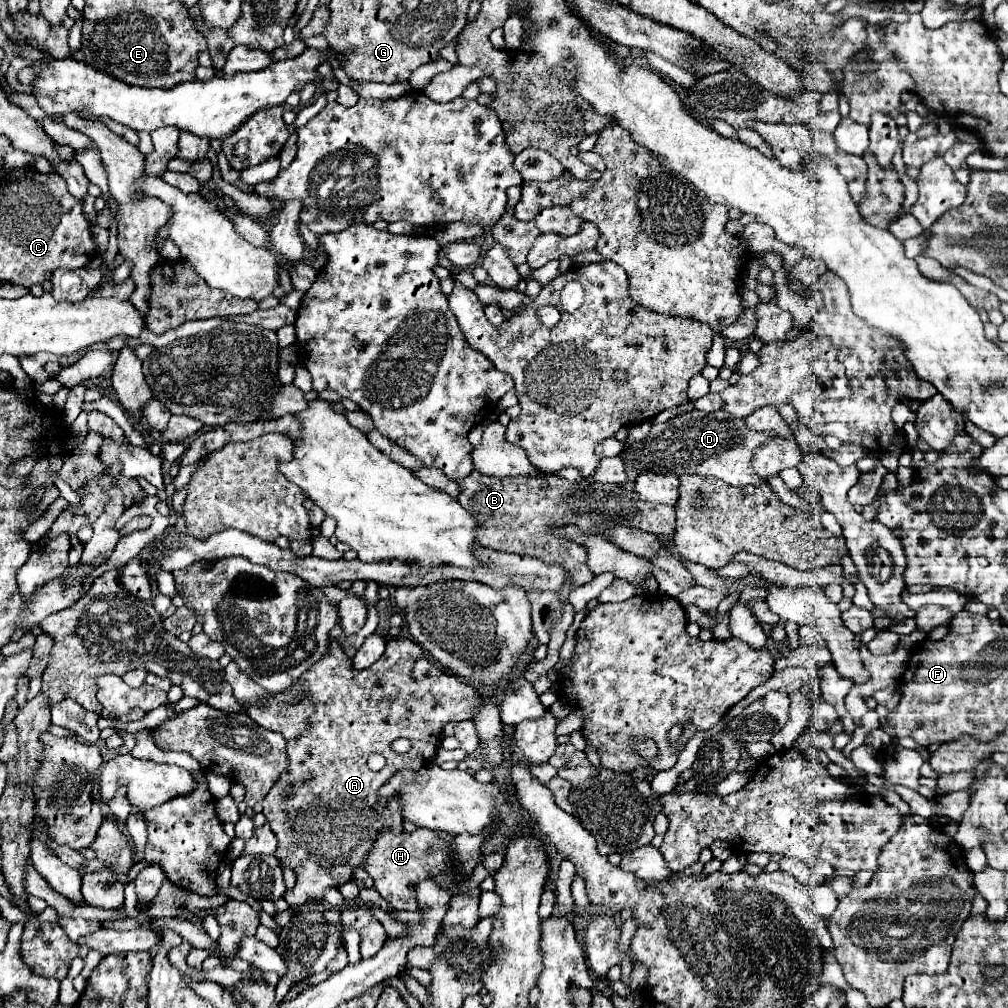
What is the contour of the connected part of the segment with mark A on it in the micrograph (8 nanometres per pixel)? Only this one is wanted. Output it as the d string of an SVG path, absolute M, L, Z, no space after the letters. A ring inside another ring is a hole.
M391 637L391 639L387 639L385 653L383 653L371 667L367 667L367 669L363 669L363 671L355 671L355 669L351 667L351 659L345 657L343 649L341 649L341 647L335 643L335 639L333 639L333 641L331 641L331 651L329 651L319 663L315 663L315 667L311 667L311 671L307 671L307 675L301 675L301 681L309 687L309 699L315 701L315 715L309 719L311 731L309 731L307 735L303 735L303 737L293 739L293 741L287 743L287 757L289 757L287 771L283 771L283 775L279 775L279 779L275 781L275 787L271 787L271 791L269 791L267 797L263 799L263 815L267 817L271 829L275 831L275 835L277 835L277 839L279 839L279 847L277 847L277 851L275 851L275 857L279 857L279 865L281 865L283 869L289 867L289 869L297 875L295 887L289 889L289 891L285 891L285 895L283 895L283 899L287 901L287 905L289 905L291 909L301 907L301 905L307 905L307 903L319 903L319 901L323 901L325 889L329 889L329 887L341 887L343 883L351 881L353 869L363 867L363 863L365 863L365 859L367 859L367 853L369 853L371 847L375 845L375 837L385 829L387 819L389 819L389 817L395 817L395 815L401 815L399 799L397 799L397 797L391 797L387 803L379 803L379 795L377 795L379 787L381 787L393 773L407 771L407 769L409 769L409 771L421 771L421 769L429 763L429 759L433 759L433 755L437 753L437 749L439 749L439 745L441 745L441 731L443 731L443 725L445 725L447 721L461 721L461 717L463 717L463 719L473 719L473 717L479 713L479 709L481 709L481 697L477 695L477 691L473 689L471 683L461 683L459 677L449 675L447 671L443 671L439 665L435 665L433 661L429 661L429 657L421 651L421 647L419 647L415 641L403 639L403 637ZM399 737L405 737L405 739L411 741L411 749L409 749L407 753L403 753L403 755L397 755L397 753L393 753L393 749L391 749L393 739L399 739ZM371 753L379 753L379 755L387 757L387 765L385 765L381 771L371 771L371 769L367 767L367 757L369 757Z

